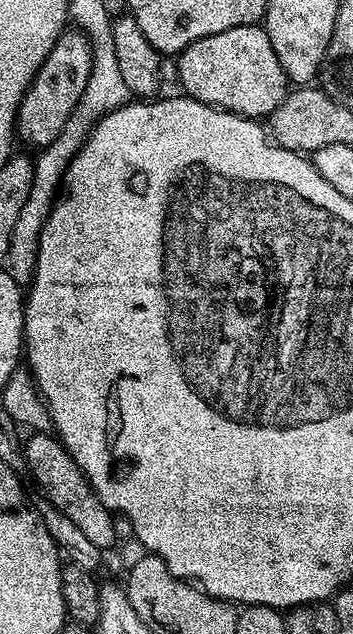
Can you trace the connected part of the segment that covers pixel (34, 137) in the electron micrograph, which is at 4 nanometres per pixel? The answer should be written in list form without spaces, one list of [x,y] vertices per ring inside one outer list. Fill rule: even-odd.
[[[81,30],[70,31],[63,31],[54,43],[18,107],[17,139],[31,144],[34,150],[41,150],[56,142],[56,134],[64,130],[64,122],[68,122],[72,110],[80,100],[80,94],[84,94],[88,86],[88,74],[92,74],[90,40]]]

